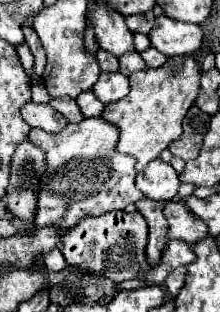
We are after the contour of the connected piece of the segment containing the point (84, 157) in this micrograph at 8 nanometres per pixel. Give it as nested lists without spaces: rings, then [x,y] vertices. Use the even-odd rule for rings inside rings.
[[[102,117],[84,119],[80,123],[66,125],[60,133],[44,133],[42,129],[30,131],[30,143],[38,145],[46,155],[46,173],[40,179],[38,207],[34,227],[56,225],[70,229],[86,217],[98,217],[108,211],[126,209],[130,203],[138,203],[144,195],[134,185],[134,157],[114,151],[118,141],[118,129]]]

